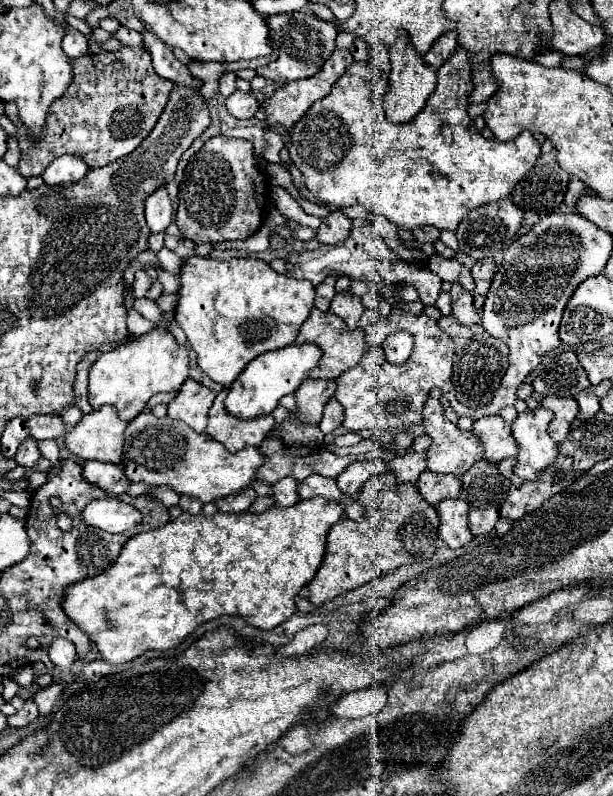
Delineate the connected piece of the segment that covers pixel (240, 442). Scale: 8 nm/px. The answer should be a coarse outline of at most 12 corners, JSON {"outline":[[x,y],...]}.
{"outline":[[227,390],[209,410],[205,434],[229,452],[259,446],[273,416],[237,420],[225,412]]}

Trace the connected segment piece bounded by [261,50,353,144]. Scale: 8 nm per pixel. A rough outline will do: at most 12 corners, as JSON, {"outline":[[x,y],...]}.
{"outline":[[335,50],[315,76],[285,82],[261,102],[267,124],[293,126],[353,64]]}

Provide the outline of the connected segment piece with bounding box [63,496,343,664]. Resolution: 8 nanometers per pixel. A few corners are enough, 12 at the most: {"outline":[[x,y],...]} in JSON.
{"outline":[[341,506],[179,518],[63,610],[109,664],[243,616],[273,630]]}

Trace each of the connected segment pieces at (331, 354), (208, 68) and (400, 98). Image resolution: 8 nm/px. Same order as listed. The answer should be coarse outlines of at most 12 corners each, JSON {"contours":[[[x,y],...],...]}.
{"contours":[[[313,308],[295,342],[321,348],[309,378],[339,378],[365,352],[365,334]],[[268,57],[231,63],[191,60],[187,68],[205,83],[200,93],[210,99],[219,91],[224,73],[255,70],[276,59]],[[399,34],[389,48],[383,110],[405,124],[437,84],[435,70]]]}

